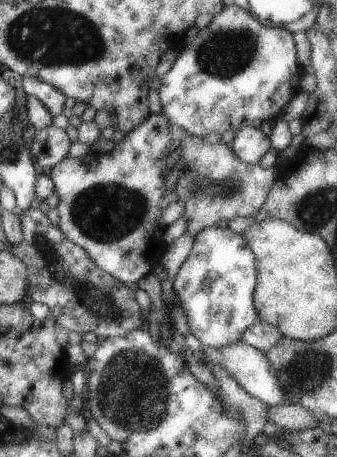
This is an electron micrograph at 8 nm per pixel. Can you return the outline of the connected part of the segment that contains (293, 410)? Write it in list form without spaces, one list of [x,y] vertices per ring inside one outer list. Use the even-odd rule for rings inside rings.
[[[305,404],[269,407],[267,420],[272,420],[272,422],[288,431],[303,431],[319,427],[317,418]]]

